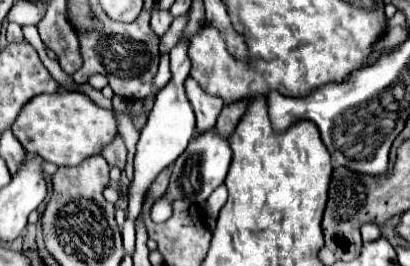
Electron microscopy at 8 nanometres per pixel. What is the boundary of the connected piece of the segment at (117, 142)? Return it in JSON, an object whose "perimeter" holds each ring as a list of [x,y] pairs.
{"perimeter":[[[117,134],[115,136],[115,140],[101,152],[101,156],[107,160],[107,164],[109,166],[119,166],[121,170],[125,168],[125,158],[127,158],[127,148],[125,148],[125,144],[123,144],[123,140],[121,140],[121,136]]]}

